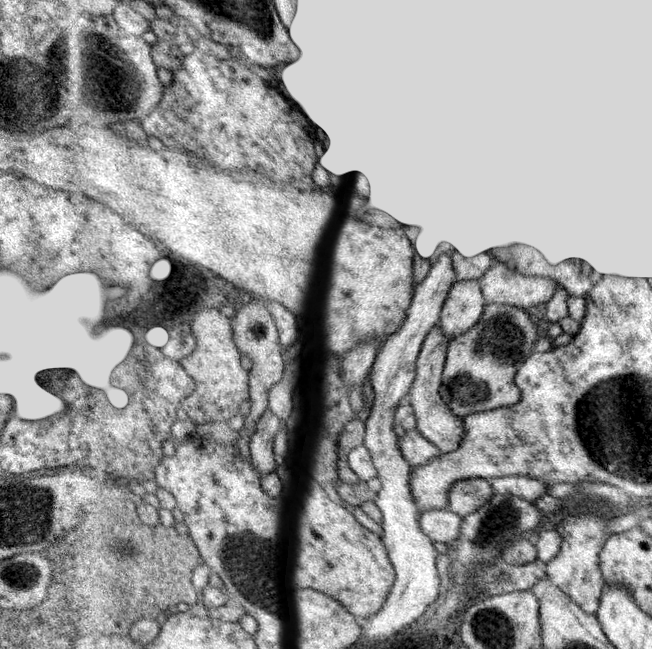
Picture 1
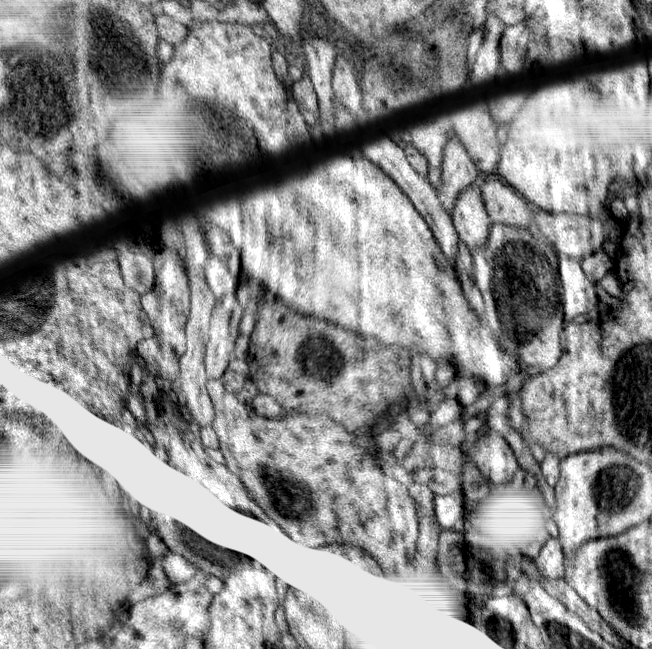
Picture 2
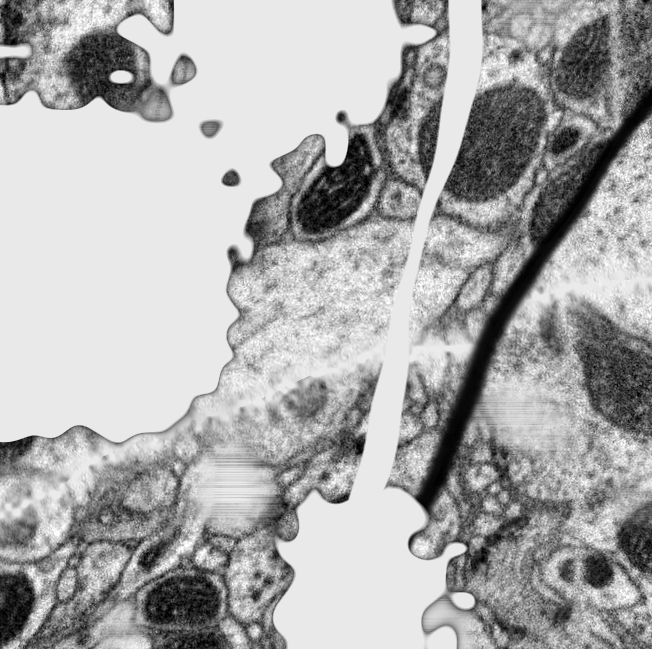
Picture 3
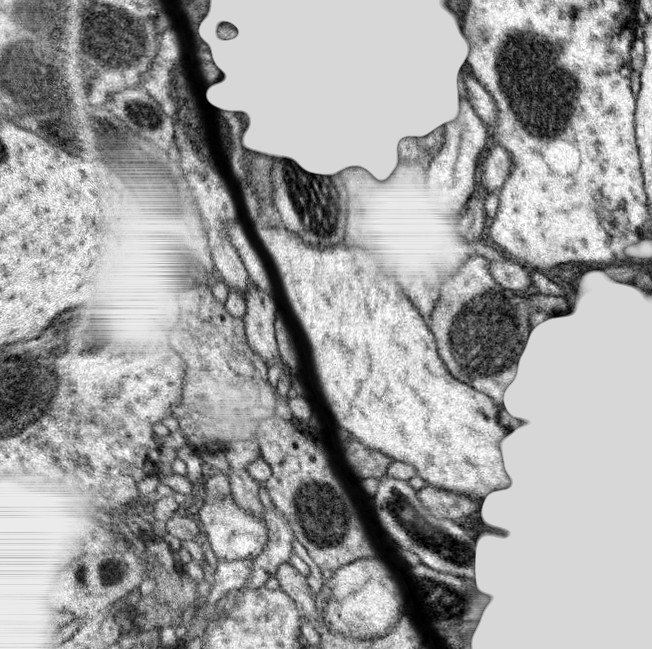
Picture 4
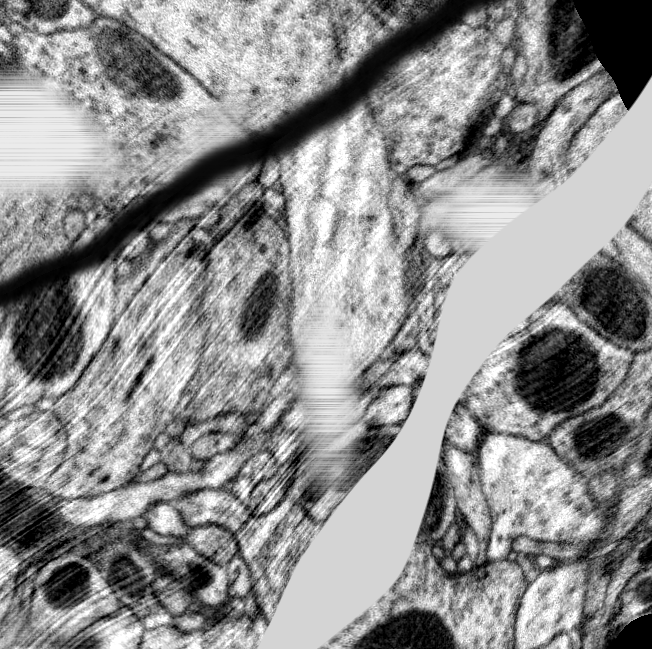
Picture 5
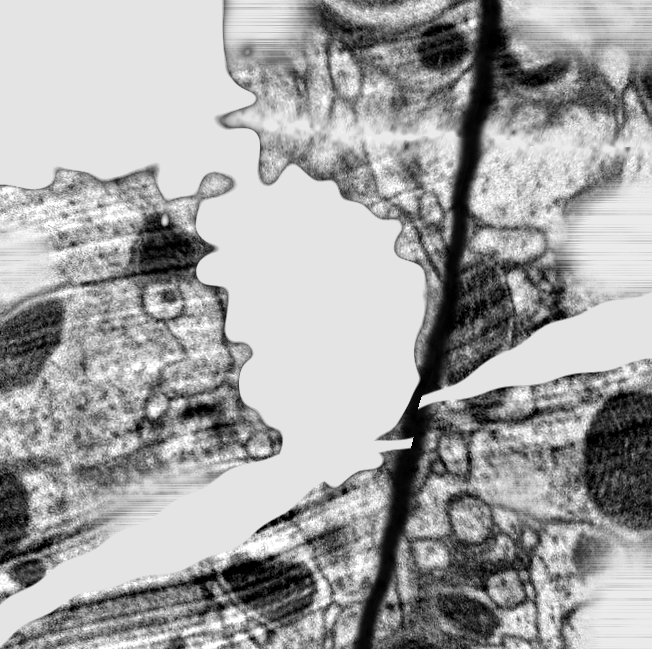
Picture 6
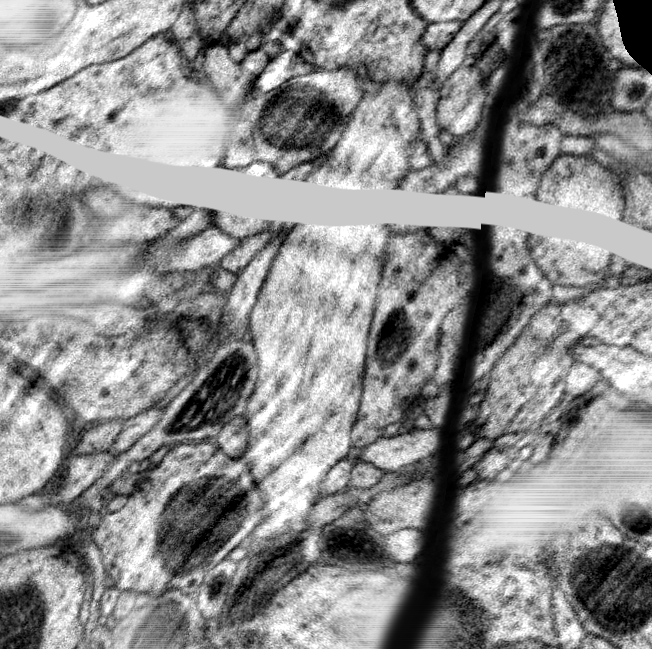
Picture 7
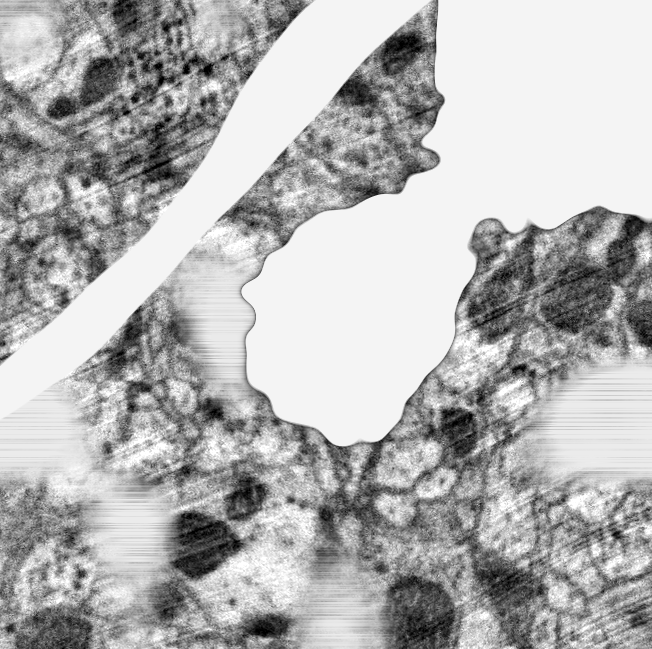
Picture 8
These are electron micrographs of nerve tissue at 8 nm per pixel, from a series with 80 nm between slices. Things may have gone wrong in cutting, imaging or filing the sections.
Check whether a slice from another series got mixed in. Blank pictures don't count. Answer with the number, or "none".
8

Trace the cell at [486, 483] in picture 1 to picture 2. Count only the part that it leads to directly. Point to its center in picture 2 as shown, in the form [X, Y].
[492, 456]

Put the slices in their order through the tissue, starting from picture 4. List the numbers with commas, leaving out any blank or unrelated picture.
4, 3, 7, 2, 6, 5, 1

